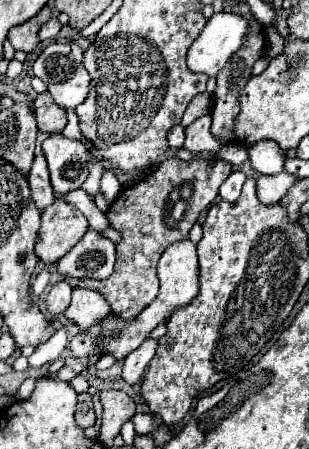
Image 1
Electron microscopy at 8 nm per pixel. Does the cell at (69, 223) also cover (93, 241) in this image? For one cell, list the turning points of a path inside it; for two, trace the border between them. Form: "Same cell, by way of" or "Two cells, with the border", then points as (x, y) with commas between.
Two cells, with the border (57, 263), (60, 261), (60, 258), (63, 258), (72, 249), (72, 246), (76, 245), (76, 242), (80, 241), (80, 238), (84, 237), (89, 227)

